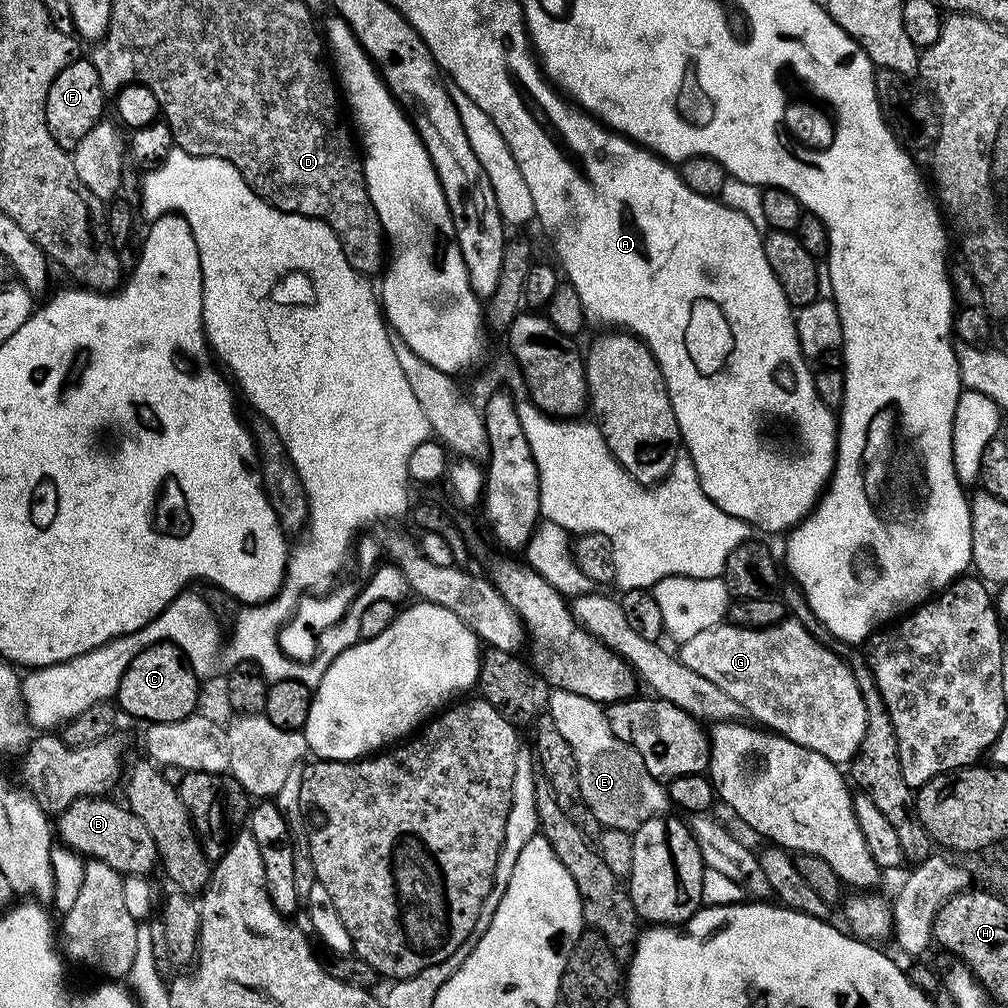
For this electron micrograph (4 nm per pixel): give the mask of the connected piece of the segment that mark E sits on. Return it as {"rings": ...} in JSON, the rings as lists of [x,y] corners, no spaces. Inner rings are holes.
{"rings":[[[552,688],[546,696],[547,715],[554,718],[562,738],[570,742],[578,766],[578,782],[584,805],[594,814],[604,828],[623,832],[635,832],[650,818],[667,813],[670,801],[665,785],[646,770],[642,754],[626,742],[622,742],[610,730],[604,708],[582,694],[570,690]]]}

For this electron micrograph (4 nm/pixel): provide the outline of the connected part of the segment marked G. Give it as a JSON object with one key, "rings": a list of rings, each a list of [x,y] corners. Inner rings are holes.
{"rings":[[[785,618],[772,628],[761,629],[737,628],[735,624],[725,622],[717,628],[702,630],[702,634],[694,634],[694,638],[683,641],[679,648],[681,662],[694,670],[694,674],[702,674],[702,678],[710,678],[714,686],[726,690],[737,706],[753,716],[751,719],[757,725],[806,746],[841,766],[847,765],[858,750],[862,734],[866,734],[868,715],[864,695],[858,690],[852,669],[831,652],[833,649],[829,645],[813,638],[810,630],[795,618]]]}

